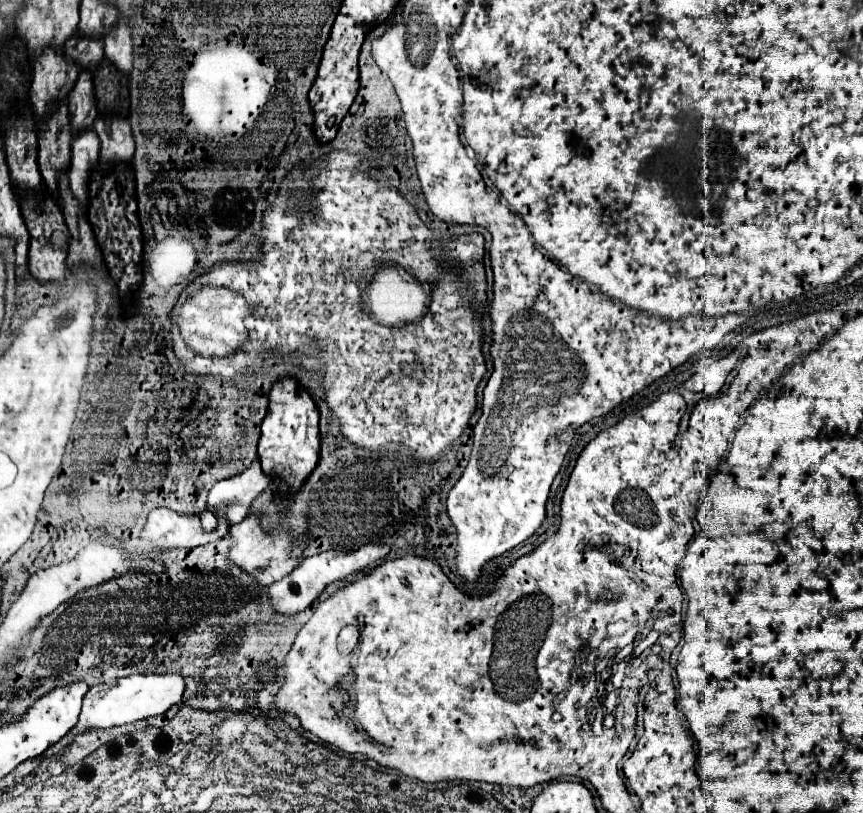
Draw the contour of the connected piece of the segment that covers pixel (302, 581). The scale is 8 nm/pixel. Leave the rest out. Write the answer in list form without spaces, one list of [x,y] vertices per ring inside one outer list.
[[[366,543],[356,551],[346,551],[346,553],[338,553],[338,551],[324,551],[312,557],[304,557],[300,561],[300,565],[294,569],[294,573],[282,577],[282,581],[270,585],[270,599],[272,599],[272,607],[274,611],[282,613],[282,615],[296,615],[304,609],[308,609],[312,605],[312,601],[334,581],[342,581],[348,575],[358,573],[360,569],[370,567],[372,563],[384,559],[390,551],[390,545],[380,545],[380,543]]]

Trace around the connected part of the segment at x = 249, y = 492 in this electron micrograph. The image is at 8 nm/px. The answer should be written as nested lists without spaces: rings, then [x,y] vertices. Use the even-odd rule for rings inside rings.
[[[254,459],[254,463],[224,481],[218,481],[208,495],[208,507],[222,507],[228,515],[230,525],[240,523],[246,515],[248,509],[252,505],[252,501],[270,485],[270,477],[266,477],[266,473],[262,473],[260,461]]]

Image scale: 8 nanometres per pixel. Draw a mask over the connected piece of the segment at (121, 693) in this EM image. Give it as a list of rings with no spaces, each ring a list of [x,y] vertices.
[[[136,673],[136,675],[120,679],[114,685],[90,687],[90,691],[84,697],[78,725],[60,743],[56,743],[52,749],[48,749],[44,755],[64,749],[72,741],[74,735],[82,733],[86,729],[92,729],[92,727],[108,729],[114,725],[126,725],[126,723],[134,723],[134,721],[148,719],[154,715],[164,715],[172,705],[180,703],[184,689],[186,689],[186,681],[180,673]]]

